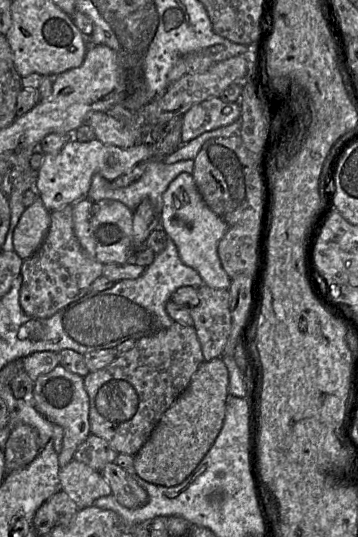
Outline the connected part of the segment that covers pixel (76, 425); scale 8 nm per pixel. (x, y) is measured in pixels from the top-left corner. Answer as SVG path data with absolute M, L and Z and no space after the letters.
M58 365L51 372L39 376L30 396L36 410L52 423L63 429L63 443L58 455L60 468L74 458L81 443L91 434L89 422L89 397L84 386L84 378Z

